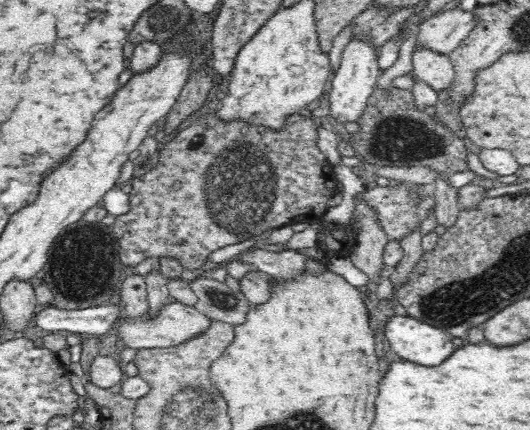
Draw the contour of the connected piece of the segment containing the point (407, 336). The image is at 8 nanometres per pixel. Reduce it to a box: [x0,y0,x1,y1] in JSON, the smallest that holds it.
[383,315,456,367]

